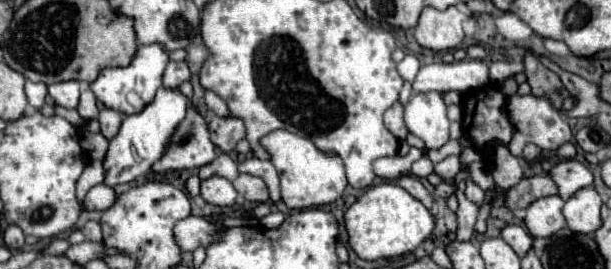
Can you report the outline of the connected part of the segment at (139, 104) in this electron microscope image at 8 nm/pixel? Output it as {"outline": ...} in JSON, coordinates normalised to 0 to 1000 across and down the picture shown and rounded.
{"outline":[[[264,164],[227,171],[224,201],[218,208],[218,230],[211,245],[165,260],[159,297],[146,312],[146,335],[175,401],[185,401],[185,409],[201,416],[201,424],[231,416],[250,372],[257,327],[264,320],[264,283],[267,283],[267,260],[270,260],[273,230],[277,230],[277,193]]]}

